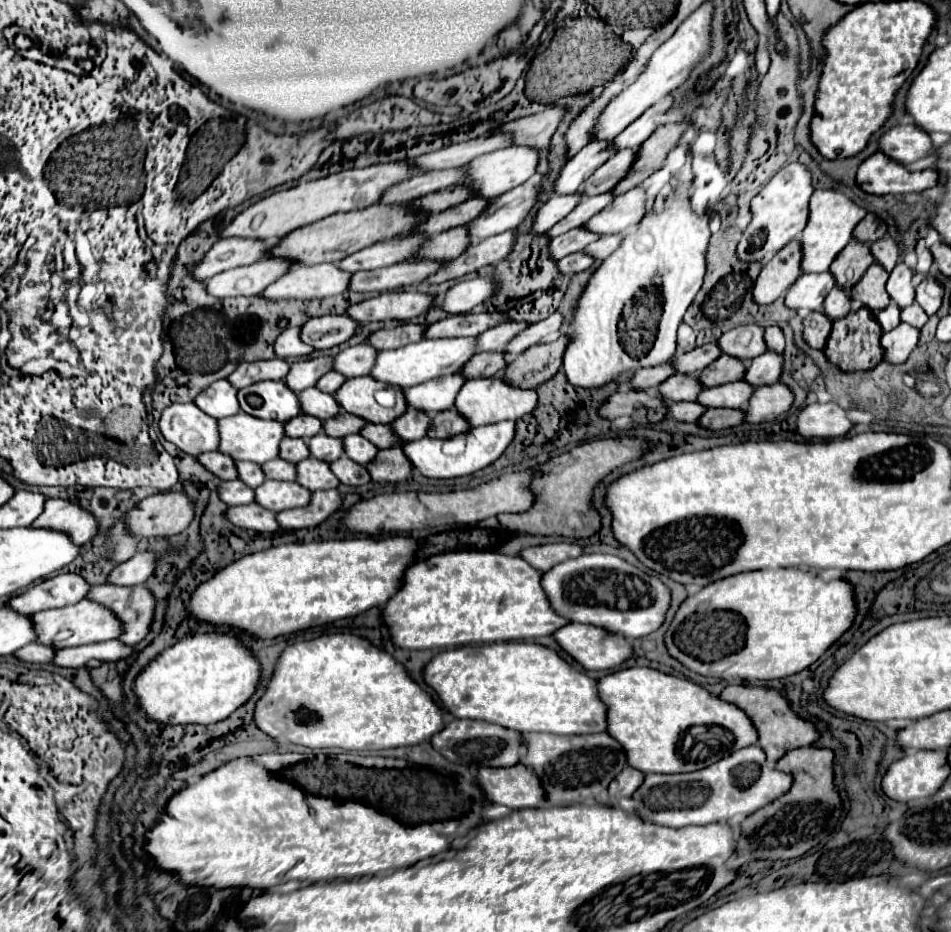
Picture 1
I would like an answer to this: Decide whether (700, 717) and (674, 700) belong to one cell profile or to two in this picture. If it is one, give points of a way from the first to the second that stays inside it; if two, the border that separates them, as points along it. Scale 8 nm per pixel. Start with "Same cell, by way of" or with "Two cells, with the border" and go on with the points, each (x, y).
Same cell, by way of (700, 714)

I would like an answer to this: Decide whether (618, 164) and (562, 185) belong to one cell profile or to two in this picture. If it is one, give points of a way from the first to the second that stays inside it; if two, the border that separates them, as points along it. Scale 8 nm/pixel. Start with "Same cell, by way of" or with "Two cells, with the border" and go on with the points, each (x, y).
Two cells, with the border (578, 193), (584, 180), (587, 180), (615, 153)

